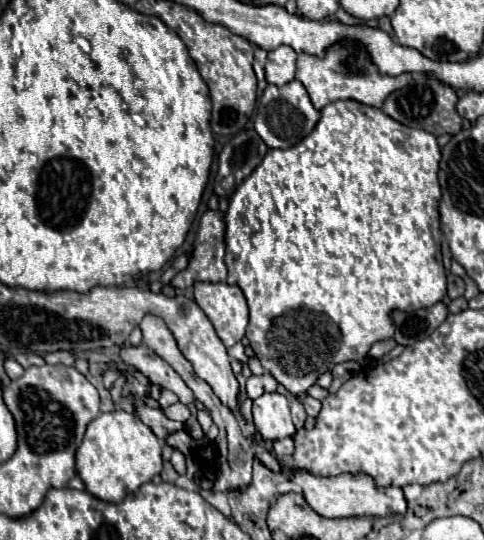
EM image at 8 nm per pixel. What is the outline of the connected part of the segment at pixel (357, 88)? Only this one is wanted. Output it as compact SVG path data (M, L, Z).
M341 39L335 45L327 47L323 57L299 53L295 79L299 79L303 83L303 87L307 89L307 93L311 97L311 103L321 111L325 105L339 101L339 99L355 99L355 101L371 105L371 107L383 107L385 99L393 91L405 87L411 81L411 73L401 73L397 77L383 75L379 71L379 67L373 63L373 59L369 57L369 53L365 51L365 47L361 47L357 41Z

